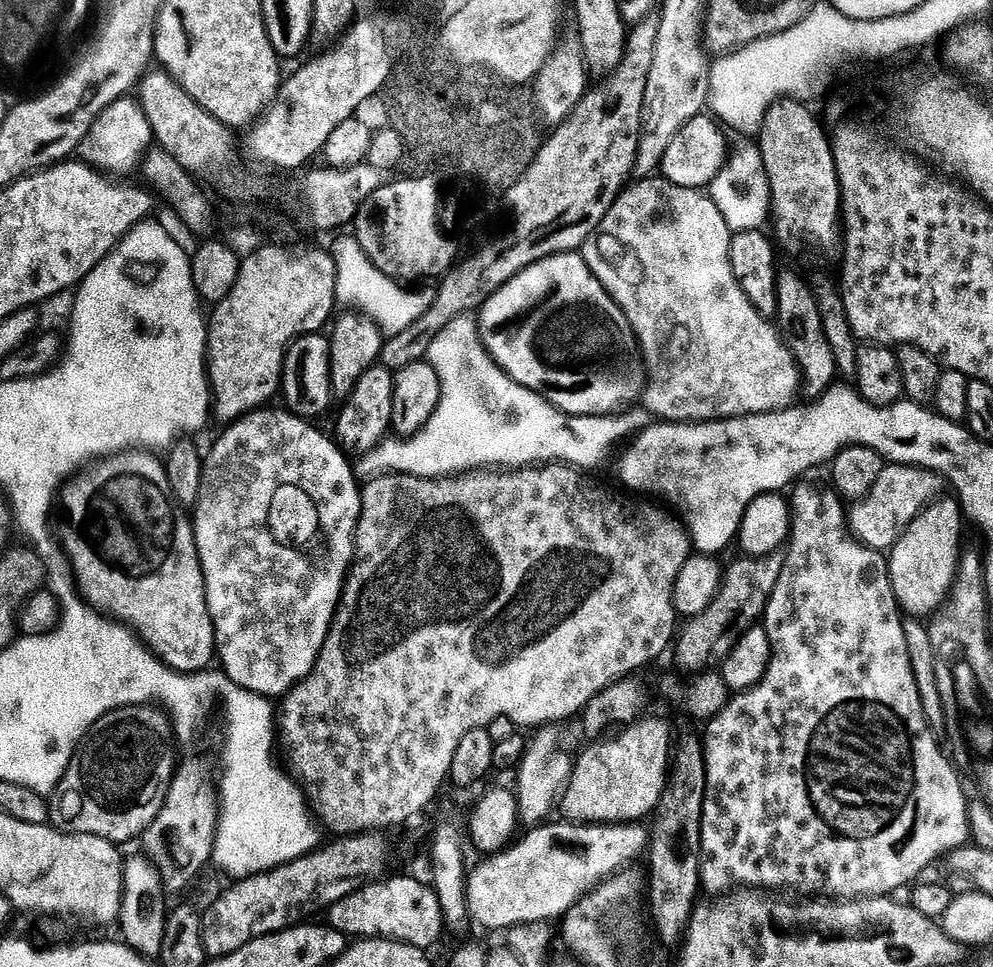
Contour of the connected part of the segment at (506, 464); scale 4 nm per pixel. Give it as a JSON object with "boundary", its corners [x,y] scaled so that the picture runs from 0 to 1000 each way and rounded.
{"boundary":[[[474,326],[459,327],[452,331],[451,336],[443,340],[437,351],[430,353],[429,359],[429,371],[437,378],[443,392],[441,420],[425,446],[418,447],[410,453],[388,453],[377,466],[366,473],[365,480],[368,486],[375,488],[371,490],[402,490],[442,496],[475,490],[480,486],[523,486],[554,480],[593,486],[592,484],[602,483],[623,455],[631,456],[639,452],[641,447],[656,443],[659,437],[657,427],[642,420],[633,421],[629,430],[575,430],[562,424],[541,405],[534,405],[524,397],[517,396],[516,392],[496,375],[482,354],[481,341]]]}

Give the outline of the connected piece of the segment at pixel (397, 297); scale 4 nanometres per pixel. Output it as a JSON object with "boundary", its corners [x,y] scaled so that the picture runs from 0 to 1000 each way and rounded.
{"boundary":[[[348,242],[337,243],[328,259],[337,269],[338,290],[337,306],[338,313],[346,321],[361,324],[370,328],[381,337],[384,344],[389,350],[395,347],[408,346],[413,336],[416,336],[421,329],[428,326],[431,320],[435,317],[438,310],[436,301],[421,304],[411,302],[410,297],[404,296],[398,289],[391,286],[376,275],[367,261],[363,256],[355,243]]]}

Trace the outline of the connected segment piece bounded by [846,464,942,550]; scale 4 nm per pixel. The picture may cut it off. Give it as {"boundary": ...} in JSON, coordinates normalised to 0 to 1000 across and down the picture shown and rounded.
{"boundary":[[[894,480],[884,490],[878,506],[857,522],[853,531],[856,550],[872,567],[897,568],[902,557],[914,547],[914,542],[944,512],[949,502],[948,493],[927,484],[915,484],[910,480]]]}

